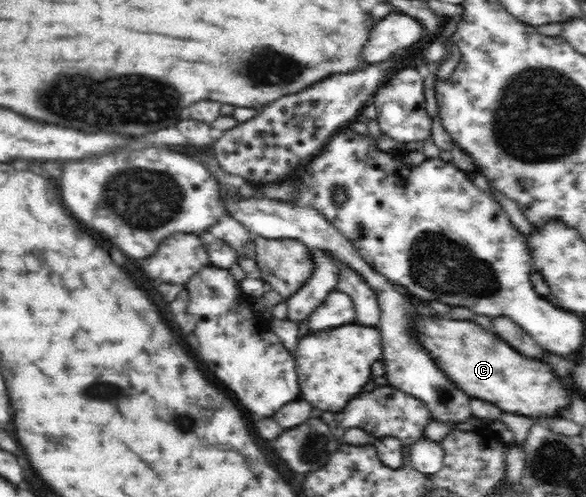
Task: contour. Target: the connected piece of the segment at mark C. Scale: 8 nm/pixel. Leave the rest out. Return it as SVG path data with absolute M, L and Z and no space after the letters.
M426 316L426 324L422 324L422 336L426 336L426 344L430 344L430 352L438 356L438 364L446 368L446 376L462 388L468 396L488 400L492 404L502 408L504 412L514 412L520 416L554 416L560 412L560 408L570 404L570 394L562 380L558 380L546 362L536 362L538 358L528 358L524 353L514 349L512 345L502 340L495 334L491 334L476 324L473 320L446 320L436 316Z

